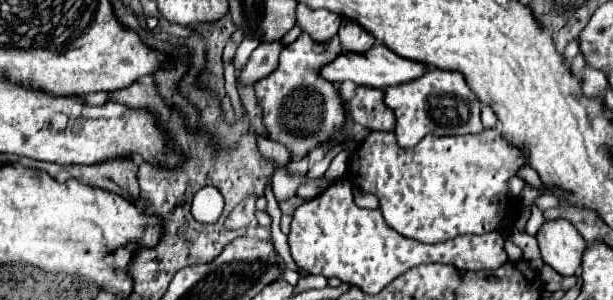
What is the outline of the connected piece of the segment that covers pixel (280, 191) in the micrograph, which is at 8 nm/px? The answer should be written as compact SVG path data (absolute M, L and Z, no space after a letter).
M280 167L276 173L274 173L274 179L272 179L272 191L276 195L278 201L282 199L290 199L292 195L296 195L296 189L300 185L306 183L306 175L290 175L288 173L288 167Z

